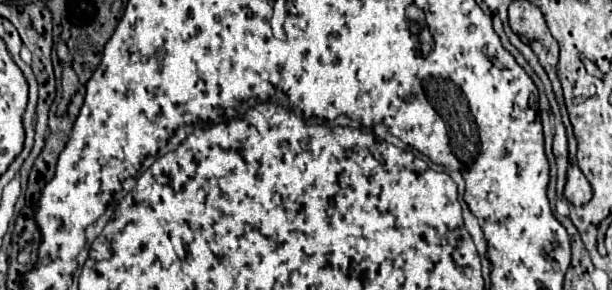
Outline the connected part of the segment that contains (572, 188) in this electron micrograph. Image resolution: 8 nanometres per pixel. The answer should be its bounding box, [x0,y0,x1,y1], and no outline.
[564,164,592,206]

